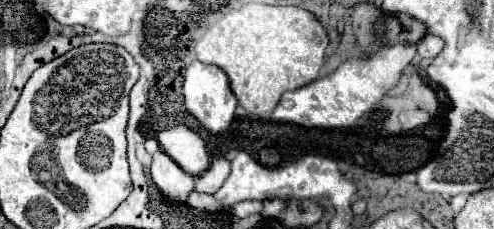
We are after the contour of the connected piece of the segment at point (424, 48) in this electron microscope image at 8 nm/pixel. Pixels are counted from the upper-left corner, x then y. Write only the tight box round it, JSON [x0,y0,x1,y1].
[418,35,444,59]

